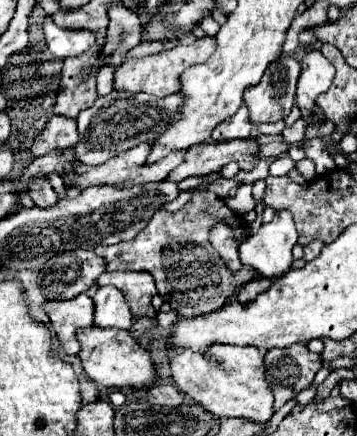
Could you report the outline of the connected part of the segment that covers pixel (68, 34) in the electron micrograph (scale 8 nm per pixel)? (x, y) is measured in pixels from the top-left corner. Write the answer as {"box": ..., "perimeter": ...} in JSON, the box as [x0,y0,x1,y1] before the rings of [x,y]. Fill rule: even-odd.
{"box":[43,18,95,60],"perimeter":[[[45,18],[43,30],[45,30],[45,40],[47,40],[49,52],[53,54],[53,58],[59,58],[59,60],[65,60],[69,56],[79,56],[95,44],[93,32],[89,32],[89,30],[63,30],[63,28],[55,26],[55,22],[51,18]]]}

